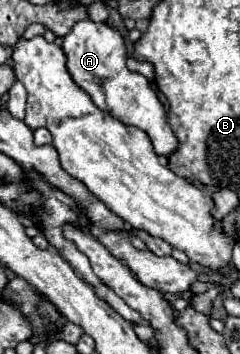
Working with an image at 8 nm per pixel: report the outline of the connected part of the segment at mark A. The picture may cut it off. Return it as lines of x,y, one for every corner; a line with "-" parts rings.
89,18
75,22
67,38
63,38
63,52
67,56
67,68
73,80
93,98
93,102
101,108
111,112
127,126
141,128
149,134
153,148
157,154
167,156
177,148
177,138
173,136
161,102
157,100
155,92
149,86
149,80
141,74
129,72
127,62
127,48
125,38
119,30
111,28
105,22
93,22

